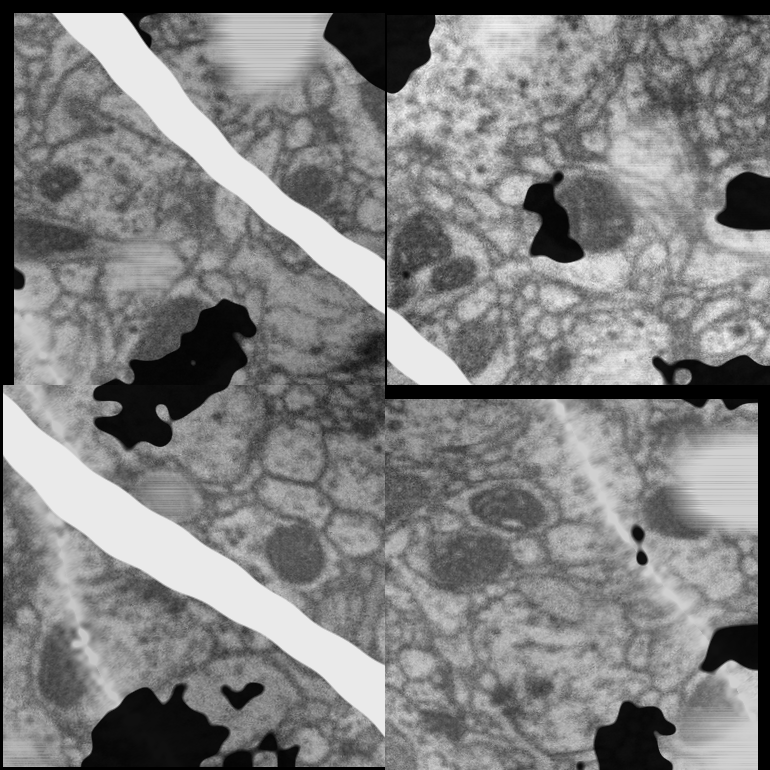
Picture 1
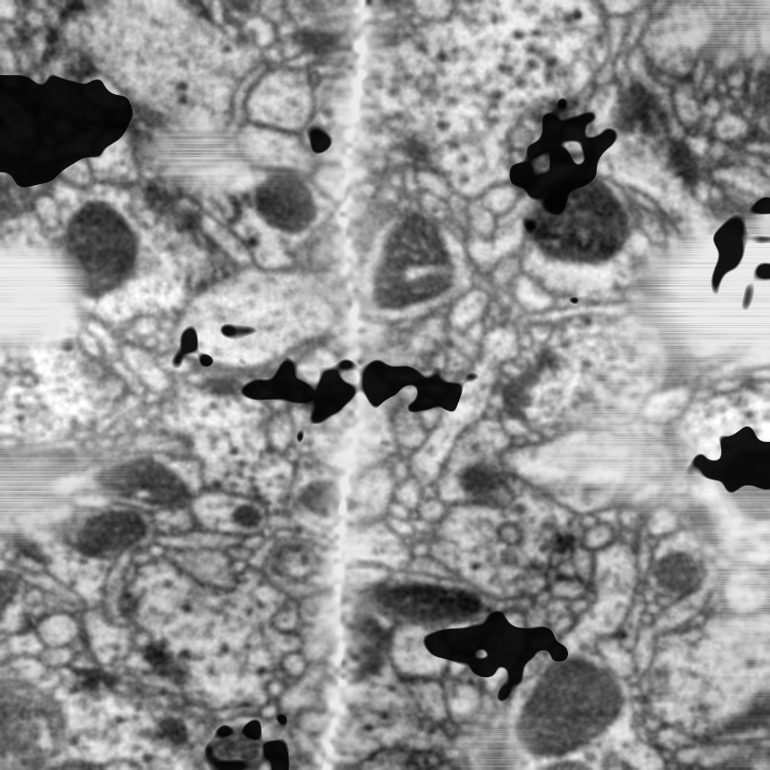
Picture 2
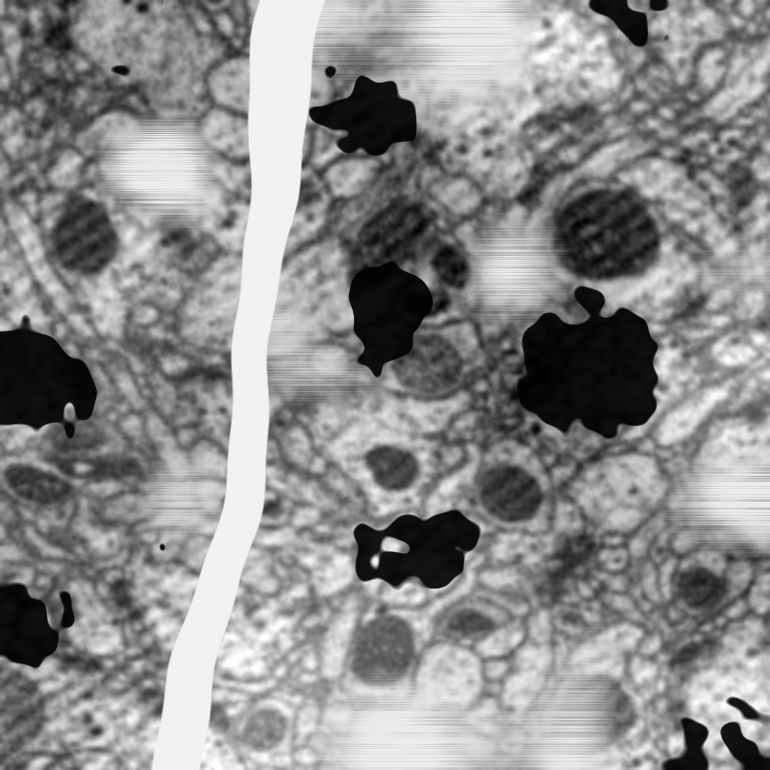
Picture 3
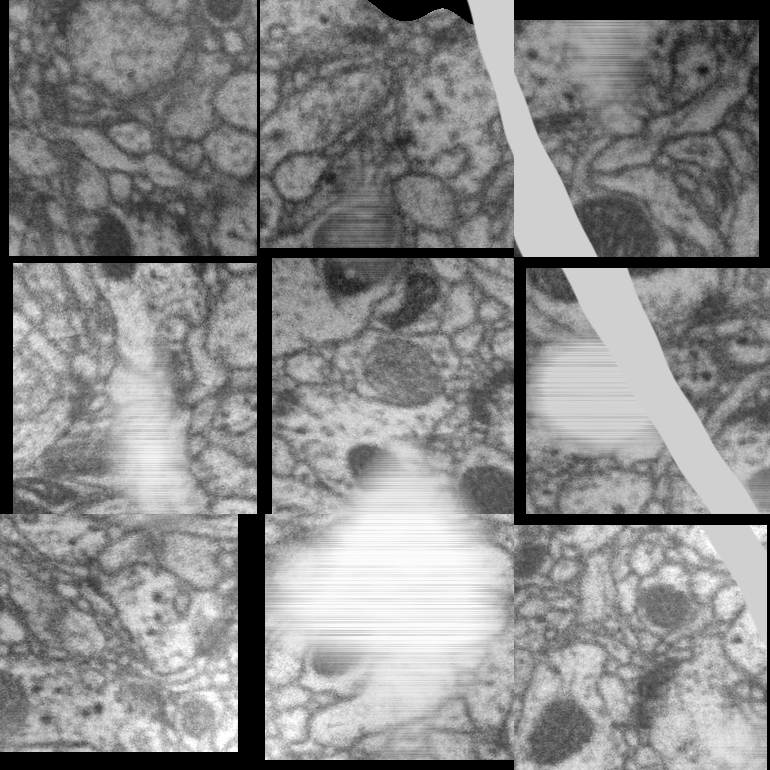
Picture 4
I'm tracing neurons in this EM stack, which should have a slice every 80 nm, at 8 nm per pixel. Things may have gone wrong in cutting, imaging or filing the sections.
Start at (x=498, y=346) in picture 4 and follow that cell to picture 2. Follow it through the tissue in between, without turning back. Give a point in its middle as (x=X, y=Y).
(x=467, y=402)

